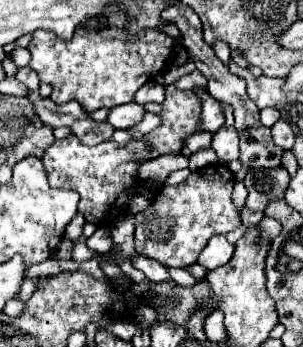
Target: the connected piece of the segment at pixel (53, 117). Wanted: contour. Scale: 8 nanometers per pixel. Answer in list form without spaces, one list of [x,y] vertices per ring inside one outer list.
[[[29,67],[19,69],[17,71],[17,79],[29,89],[27,99],[31,101],[35,115],[45,125],[49,125],[53,129],[57,129],[57,127],[69,127],[71,133],[83,145],[99,145],[101,141],[111,139],[111,135],[113,135],[115,129],[107,121],[103,121],[103,123],[93,121],[91,115],[85,113],[77,101],[69,101],[69,103],[57,105],[57,103],[53,103],[49,99],[43,99],[39,95],[37,87],[35,87],[35,85],[39,85],[39,77],[37,77],[37,73],[33,73],[33,69],[29,69]]]

